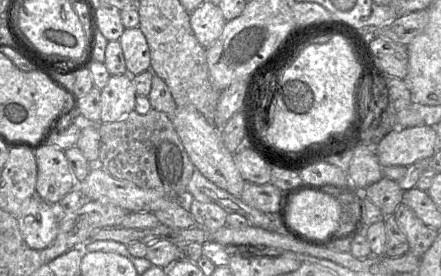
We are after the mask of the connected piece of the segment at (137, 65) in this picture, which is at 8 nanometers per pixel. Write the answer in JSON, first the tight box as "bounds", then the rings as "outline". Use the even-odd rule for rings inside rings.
{"bounds":[119,27,151,76],"outline":[[[139,27],[125,28],[119,38],[127,65],[127,73],[136,76],[151,70],[150,49]]]}

